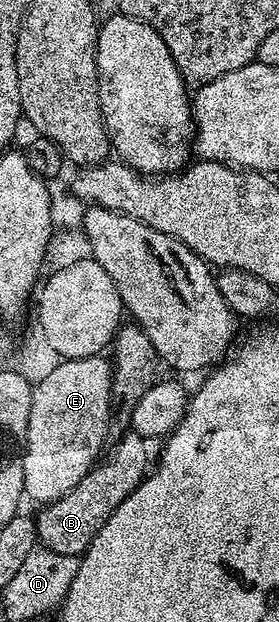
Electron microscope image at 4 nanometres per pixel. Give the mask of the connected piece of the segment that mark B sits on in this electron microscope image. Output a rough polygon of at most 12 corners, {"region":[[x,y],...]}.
{"region":[[132,430],[36,515],[39,544],[79,557],[146,478]]}

